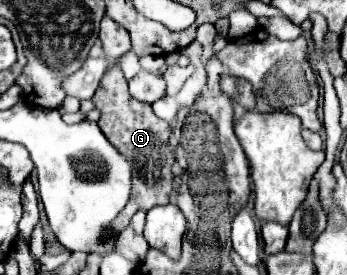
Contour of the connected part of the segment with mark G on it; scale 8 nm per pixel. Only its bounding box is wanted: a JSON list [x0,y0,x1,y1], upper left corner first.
[92,68,176,236]

